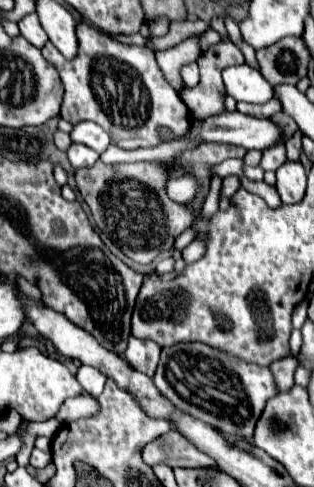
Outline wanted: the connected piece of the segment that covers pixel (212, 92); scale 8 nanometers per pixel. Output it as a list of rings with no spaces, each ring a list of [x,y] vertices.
[[[223,40],[221,46],[209,46],[197,58],[200,70],[200,82],[193,88],[186,88],[181,98],[189,111],[197,118],[209,118],[221,114],[225,100],[225,86],[221,72],[227,66],[243,64],[243,52],[229,40]]]

